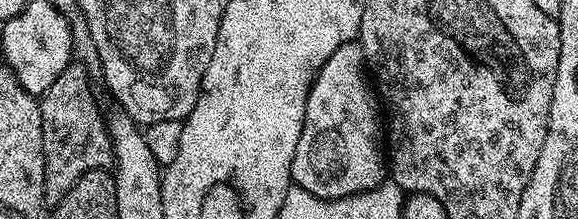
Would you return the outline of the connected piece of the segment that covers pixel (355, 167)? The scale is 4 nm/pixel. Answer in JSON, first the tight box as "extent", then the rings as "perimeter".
{"extent":[291,43,386,200],"perimeter":[[[360,43],[339,46],[317,71],[307,98],[303,130],[299,134],[299,146],[295,146],[291,174],[296,187],[324,200],[366,192],[386,179],[383,120],[379,115],[378,97],[367,79],[365,52]]]}

